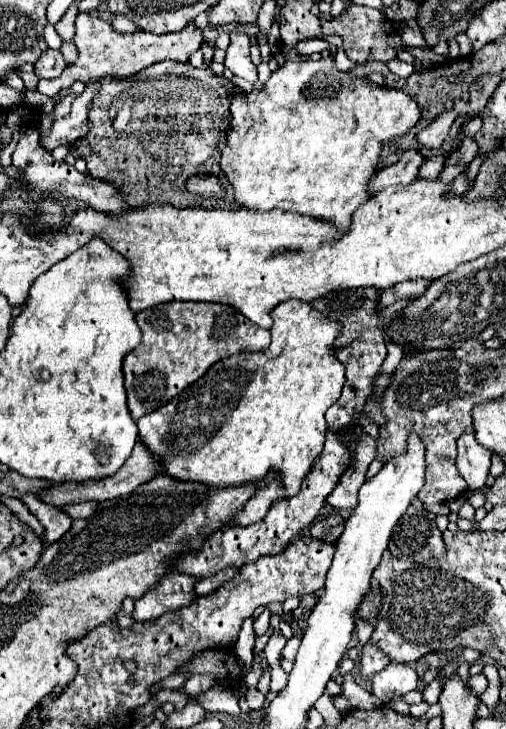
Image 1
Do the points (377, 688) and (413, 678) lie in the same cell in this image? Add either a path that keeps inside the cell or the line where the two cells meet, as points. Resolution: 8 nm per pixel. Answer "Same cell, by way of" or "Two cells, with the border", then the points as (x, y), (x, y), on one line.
Same cell, by way of (394, 677)

